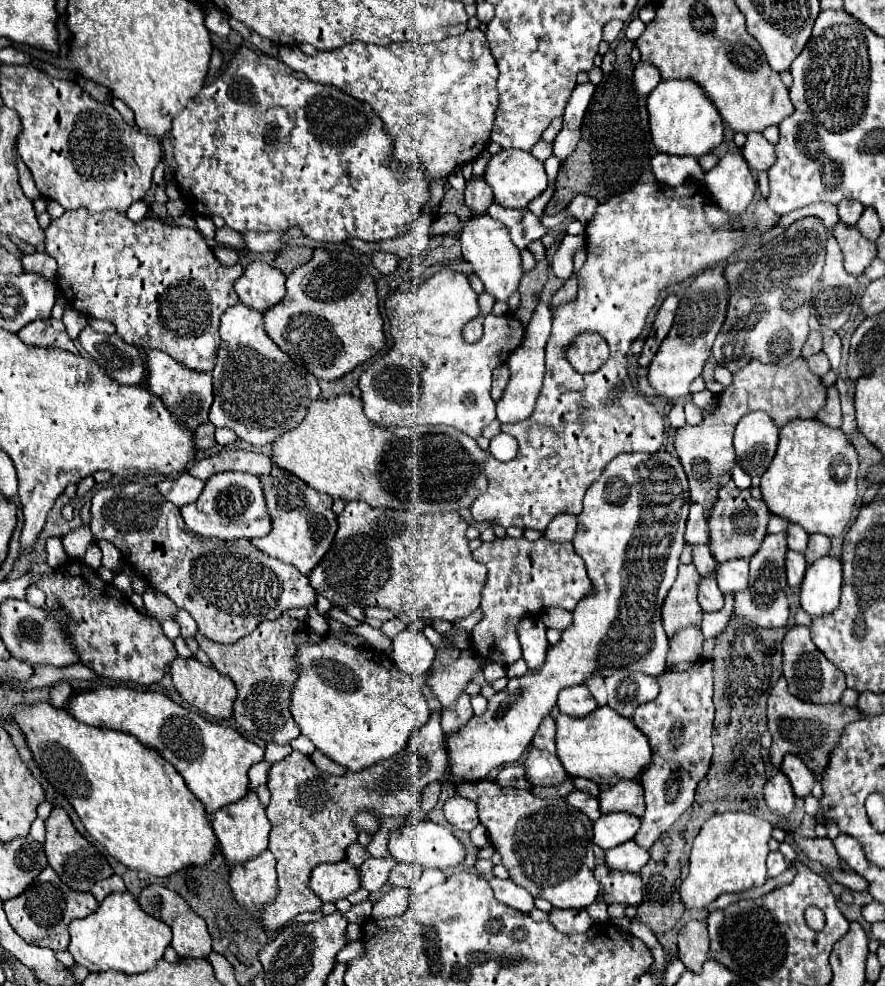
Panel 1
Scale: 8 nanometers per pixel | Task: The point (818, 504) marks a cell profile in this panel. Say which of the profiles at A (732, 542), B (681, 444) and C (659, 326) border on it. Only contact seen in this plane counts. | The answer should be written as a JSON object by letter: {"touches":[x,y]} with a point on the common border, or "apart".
{"A":{"touches":[766,506]},"B":{"touches":[797,417]},"C":"apart"}

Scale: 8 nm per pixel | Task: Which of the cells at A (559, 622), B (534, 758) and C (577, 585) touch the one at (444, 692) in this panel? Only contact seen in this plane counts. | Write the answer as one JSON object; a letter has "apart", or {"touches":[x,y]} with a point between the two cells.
{"A":"apart","B":"apart","C":{"touches":[475,654]}}

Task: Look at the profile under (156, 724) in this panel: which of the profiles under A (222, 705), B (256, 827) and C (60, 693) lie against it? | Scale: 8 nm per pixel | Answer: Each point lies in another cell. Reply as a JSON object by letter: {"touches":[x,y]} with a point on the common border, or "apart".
{"A":{"touches":[188,707]},"B":{"touches":[230,804]},"C":{"touches":[70,699]}}

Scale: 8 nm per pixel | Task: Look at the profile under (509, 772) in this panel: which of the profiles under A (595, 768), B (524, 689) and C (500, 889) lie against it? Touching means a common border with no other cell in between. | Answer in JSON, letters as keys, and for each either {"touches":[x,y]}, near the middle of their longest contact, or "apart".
{"A":"apart","B":{"touches":[506,763]},"C":"apart"}

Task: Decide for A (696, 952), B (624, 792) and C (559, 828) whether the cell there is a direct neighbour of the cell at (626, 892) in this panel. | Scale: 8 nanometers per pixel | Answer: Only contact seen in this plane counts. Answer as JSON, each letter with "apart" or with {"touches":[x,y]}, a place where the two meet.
{"A":"apart","B":"apart","C":{"touches":[597,881]}}

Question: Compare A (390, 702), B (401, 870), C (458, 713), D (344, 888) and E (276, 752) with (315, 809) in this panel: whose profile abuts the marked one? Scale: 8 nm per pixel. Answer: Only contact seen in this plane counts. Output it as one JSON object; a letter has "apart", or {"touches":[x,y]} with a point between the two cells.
{"A":{"touches":[396,753]},"B":"apart","C":{"touches":[441,725]},"D":{"touches":[309,876]},"E":{"touches":[283,758]}}

